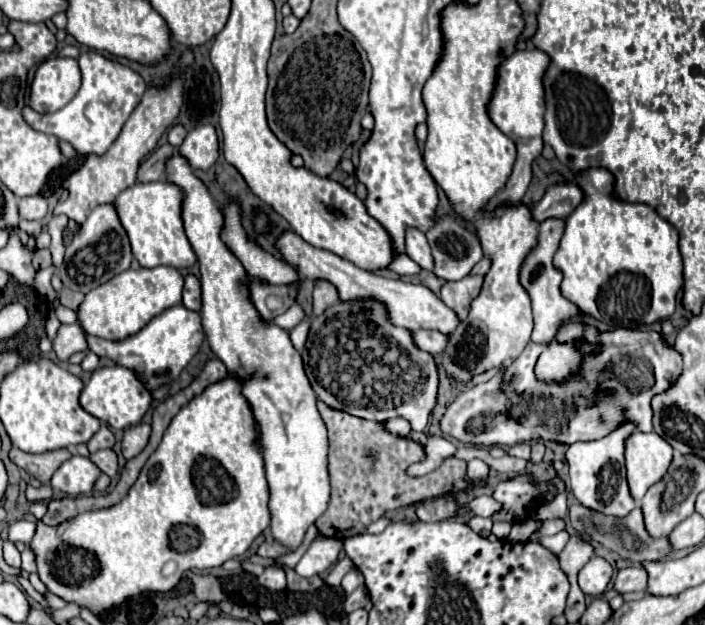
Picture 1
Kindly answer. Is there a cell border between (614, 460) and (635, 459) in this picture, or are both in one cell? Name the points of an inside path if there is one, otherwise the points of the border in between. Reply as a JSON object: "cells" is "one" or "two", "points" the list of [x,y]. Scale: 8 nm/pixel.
{"cells":"two","points":[[637,430],[635,430],[628,437],[628,440],[625,442],[625,466],[627,469],[627,482],[629,485],[630,495],[637,504]]}

